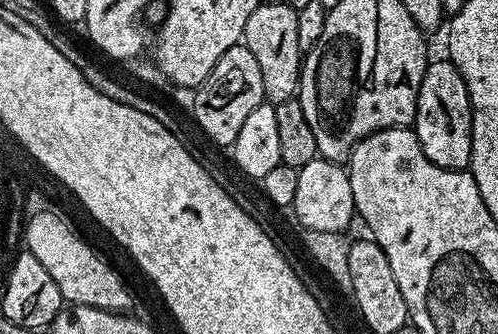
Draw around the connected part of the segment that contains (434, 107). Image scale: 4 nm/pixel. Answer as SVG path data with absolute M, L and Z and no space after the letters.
M448 58L430 59L423 74L423 82L417 91L417 113L412 127L423 146L423 154L427 154L427 158L431 158L431 162L435 162L435 166L458 170L468 169L471 158L471 142L473 141L473 107L467 90L467 82L463 78L463 74L459 74L459 70L453 65L452 60Z

